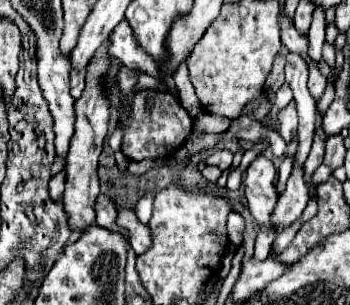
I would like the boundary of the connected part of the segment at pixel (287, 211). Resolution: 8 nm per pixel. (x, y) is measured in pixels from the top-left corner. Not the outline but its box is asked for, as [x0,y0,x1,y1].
[271,162,309,230]

